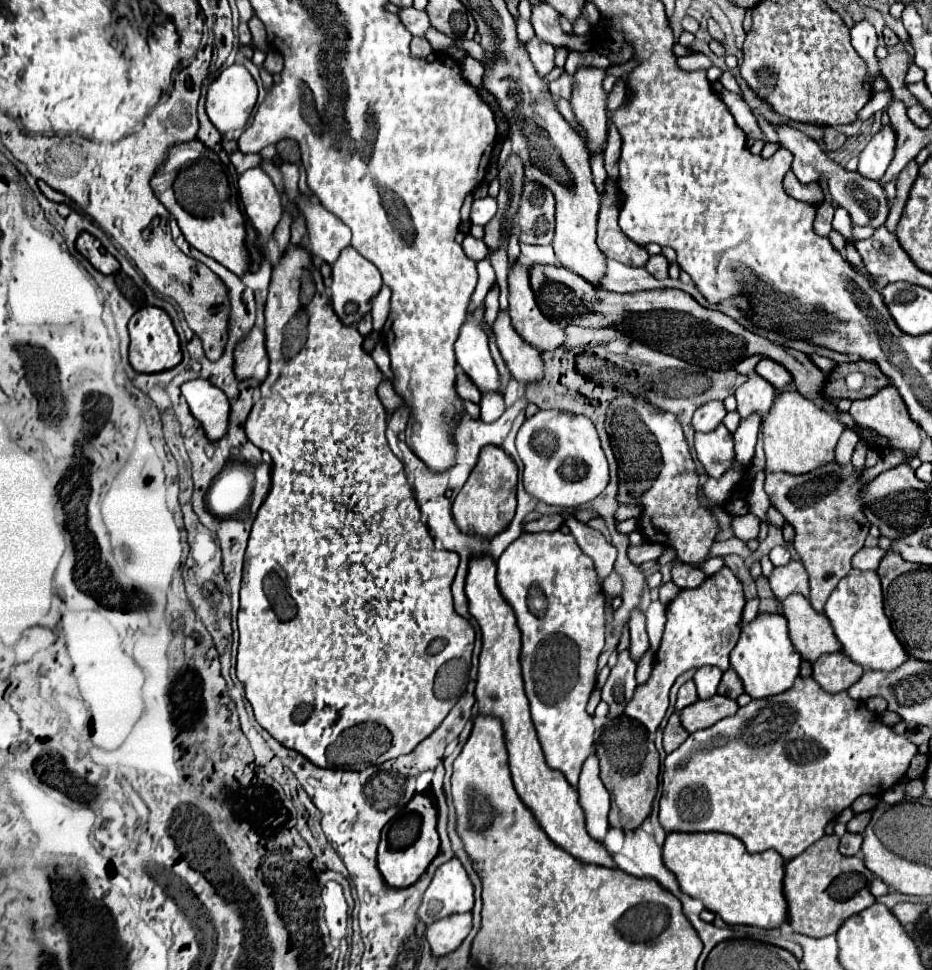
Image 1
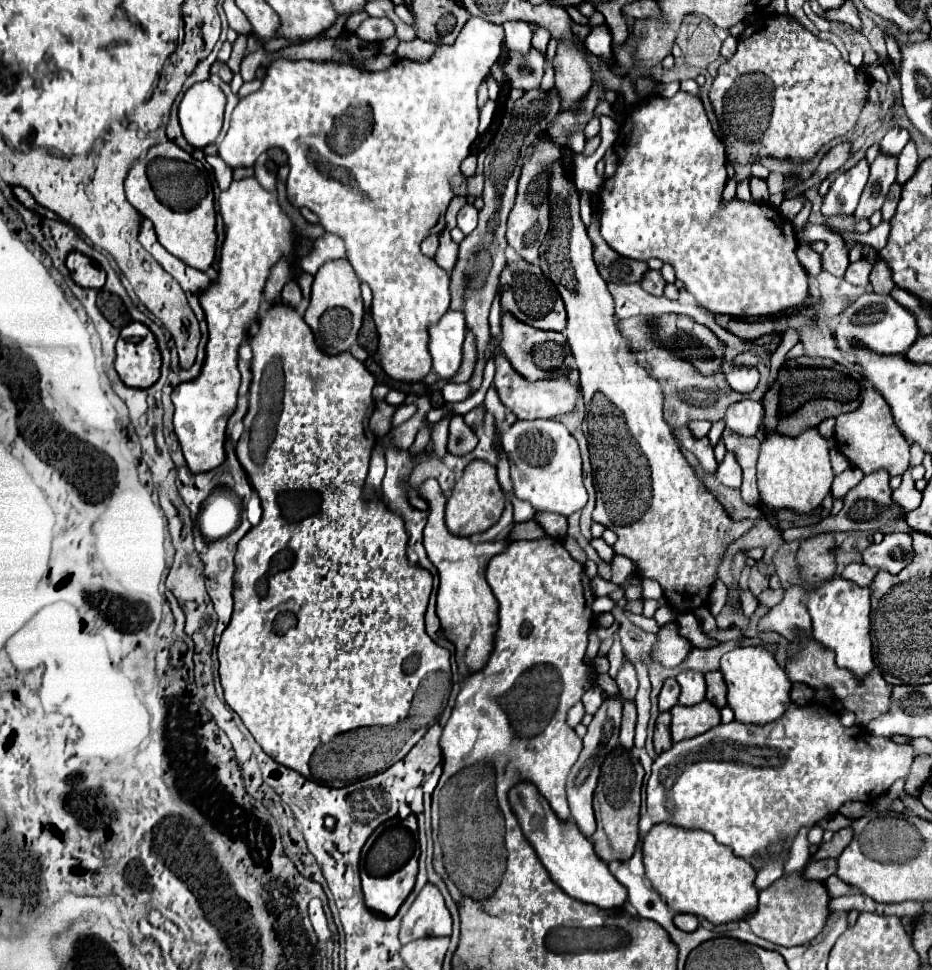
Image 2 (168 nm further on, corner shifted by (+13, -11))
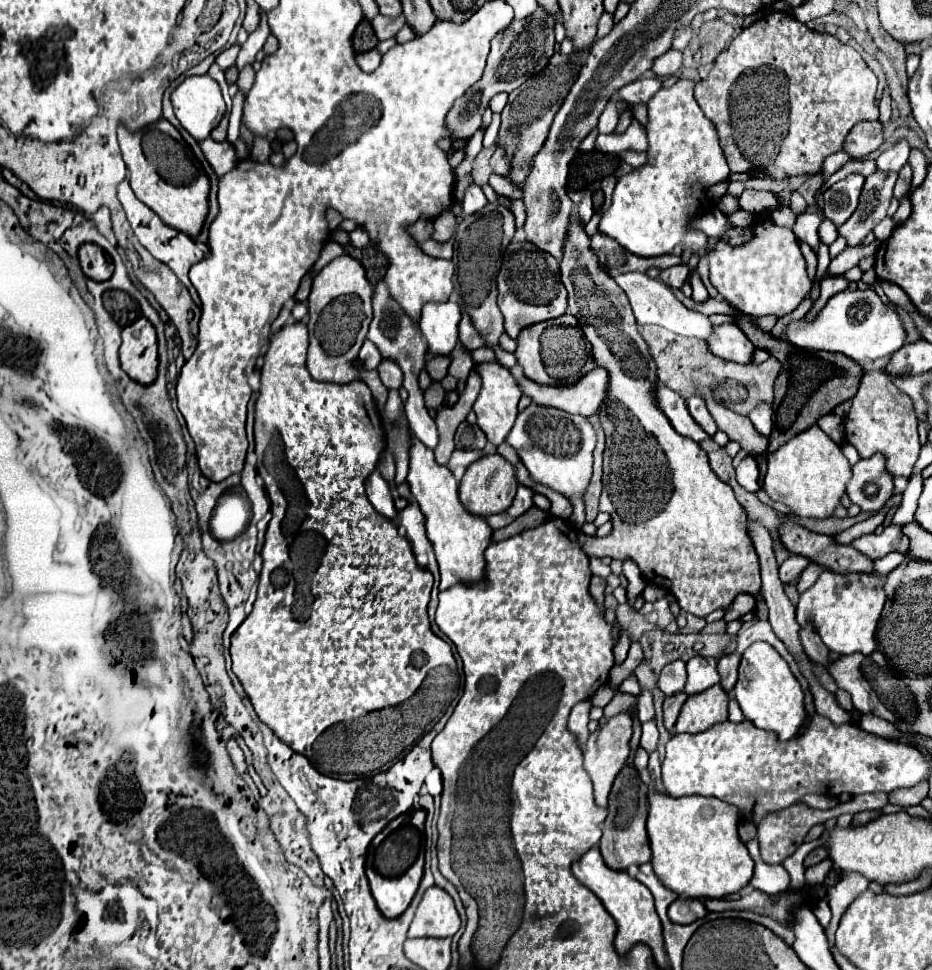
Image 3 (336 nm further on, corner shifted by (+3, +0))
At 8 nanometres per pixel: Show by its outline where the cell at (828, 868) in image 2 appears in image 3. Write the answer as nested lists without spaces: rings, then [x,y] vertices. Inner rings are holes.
[[[824,859],[824,861],[808,867],[806,869],[806,883],[810,883],[810,885],[822,883],[826,879],[826,875],[828,875],[830,869],[832,869],[832,861],[830,859]]]

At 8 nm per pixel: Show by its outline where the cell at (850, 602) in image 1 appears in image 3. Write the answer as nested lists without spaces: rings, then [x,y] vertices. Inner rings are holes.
[[[826,569],[820,573],[816,583],[800,595],[800,603],[796,605],[796,619],[800,625],[810,619],[824,645],[834,653],[870,655],[878,647],[874,635],[884,601],[884,581],[876,573],[834,573]]]

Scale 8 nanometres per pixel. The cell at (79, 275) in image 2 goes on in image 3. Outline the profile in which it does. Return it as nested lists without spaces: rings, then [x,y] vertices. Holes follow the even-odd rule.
[[[84,243],[78,251],[80,265],[86,277],[94,281],[106,281],[112,277],[112,261],[106,257],[106,251],[94,243]]]

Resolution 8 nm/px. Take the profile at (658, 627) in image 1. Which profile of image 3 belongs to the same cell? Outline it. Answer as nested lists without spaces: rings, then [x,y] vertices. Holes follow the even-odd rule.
[[[650,719],[648,723],[642,725],[642,739],[640,739],[640,745],[652,753],[656,749],[656,743],[658,743],[658,729],[656,729],[656,721]]]

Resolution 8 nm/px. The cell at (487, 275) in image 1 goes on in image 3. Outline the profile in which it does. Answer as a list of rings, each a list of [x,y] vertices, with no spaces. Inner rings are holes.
[[[426,303],[422,307],[420,331],[434,355],[450,355],[458,343],[462,307],[458,303]]]

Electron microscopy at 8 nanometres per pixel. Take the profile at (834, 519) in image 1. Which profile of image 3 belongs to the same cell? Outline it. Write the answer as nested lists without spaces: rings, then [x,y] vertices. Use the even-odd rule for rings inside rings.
[[[706,399],[706,403],[708,403],[708,411],[712,413],[718,429],[724,431],[730,437],[730,441],[740,443],[740,447],[748,455],[764,457],[768,453],[768,437],[760,435],[756,431],[756,427],[752,427],[752,421],[748,417],[742,417],[734,411],[722,407],[714,399]]]

